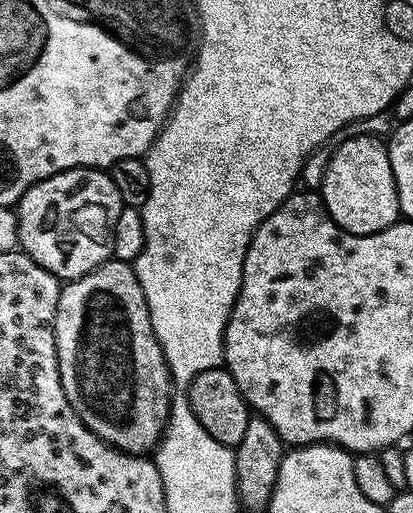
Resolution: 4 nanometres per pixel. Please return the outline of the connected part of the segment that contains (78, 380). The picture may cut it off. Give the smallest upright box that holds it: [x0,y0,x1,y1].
[54,258,174,456]

